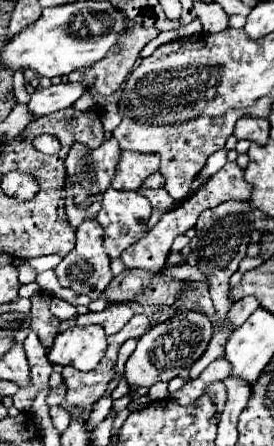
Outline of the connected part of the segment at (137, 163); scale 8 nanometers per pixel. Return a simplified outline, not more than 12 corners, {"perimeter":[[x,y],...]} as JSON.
{"perimeter":[[123,151],[111,187],[135,191],[159,157]]}

